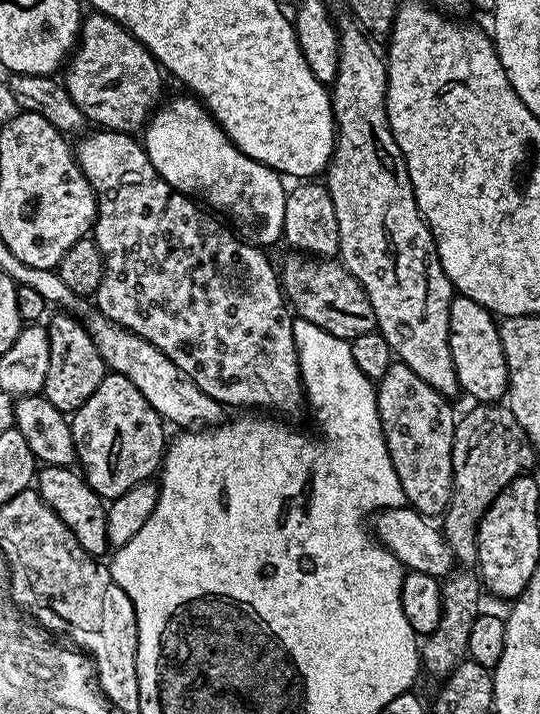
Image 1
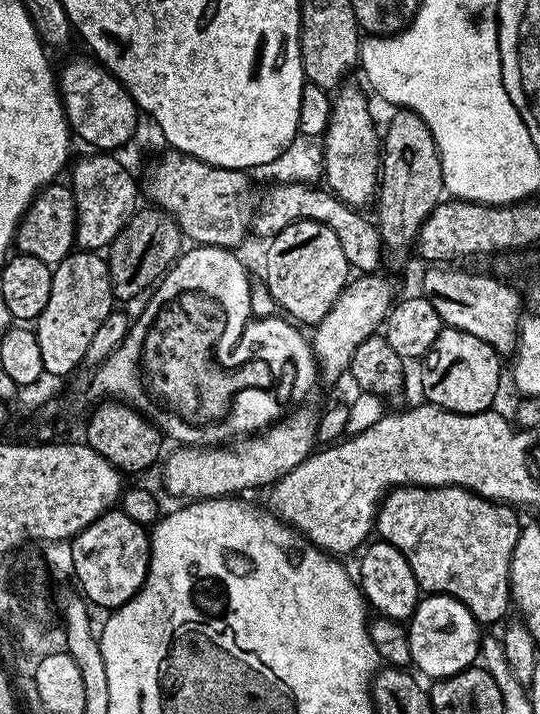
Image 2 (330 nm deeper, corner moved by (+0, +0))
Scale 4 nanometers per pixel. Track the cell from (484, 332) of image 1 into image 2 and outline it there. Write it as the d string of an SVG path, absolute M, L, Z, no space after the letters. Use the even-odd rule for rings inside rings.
M444 327L422 360L423 399L437 408L445 408L447 412L474 414L489 411L500 392L500 360L501 353L482 342L482 338L474 338L474 334L466 334L457 328Z

